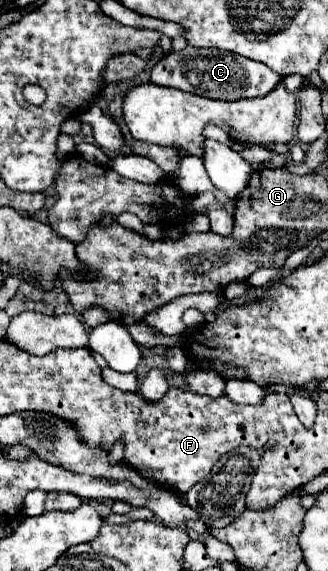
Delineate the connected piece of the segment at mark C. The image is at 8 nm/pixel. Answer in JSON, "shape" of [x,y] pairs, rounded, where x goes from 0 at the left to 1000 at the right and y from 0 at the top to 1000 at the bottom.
{"shape":[[[573,81],[555,91],[506,95],[482,112],[470,112],[457,126],[463,126],[457,133],[463,147],[518,151],[561,161],[591,161],[622,172],[695,175],[695,179],[811,168],[860,140],[835,123],[817,123],[817,116],[774,109],[762,102],[744,102],[732,95],[707,95],[659,84],[585,84],[585,81]]]}

